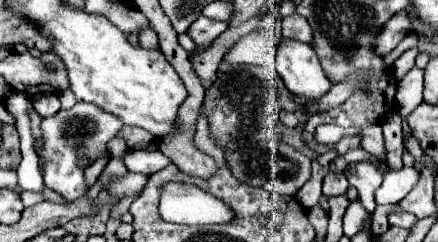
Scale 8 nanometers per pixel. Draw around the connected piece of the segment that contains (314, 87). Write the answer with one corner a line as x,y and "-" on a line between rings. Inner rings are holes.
283,39
279,43
275,53
275,67
287,89
305,97
309,103
317,101
333,85
325,77
311,45
295,39

